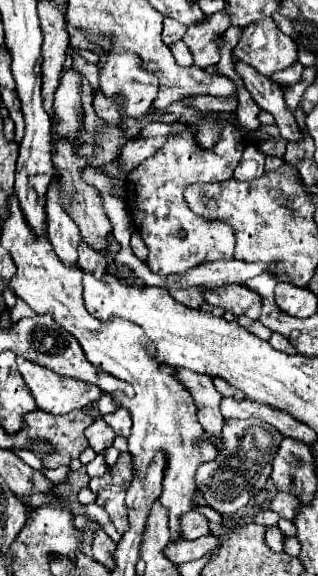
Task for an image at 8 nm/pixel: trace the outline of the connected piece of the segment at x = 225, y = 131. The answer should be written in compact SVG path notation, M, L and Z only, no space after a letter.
M152 122L142 130L144 136L170 136L170 140L148 160L128 174L128 210L136 230L148 246L148 268L158 276L186 272L204 260L230 260L234 256L234 230L224 222L212 222L196 216L182 192L188 184L196 182L224 182L232 178L236 164L244 152L244 140L238 130L222 122L222 138L212 150L202 150L188 128L182 124Z

